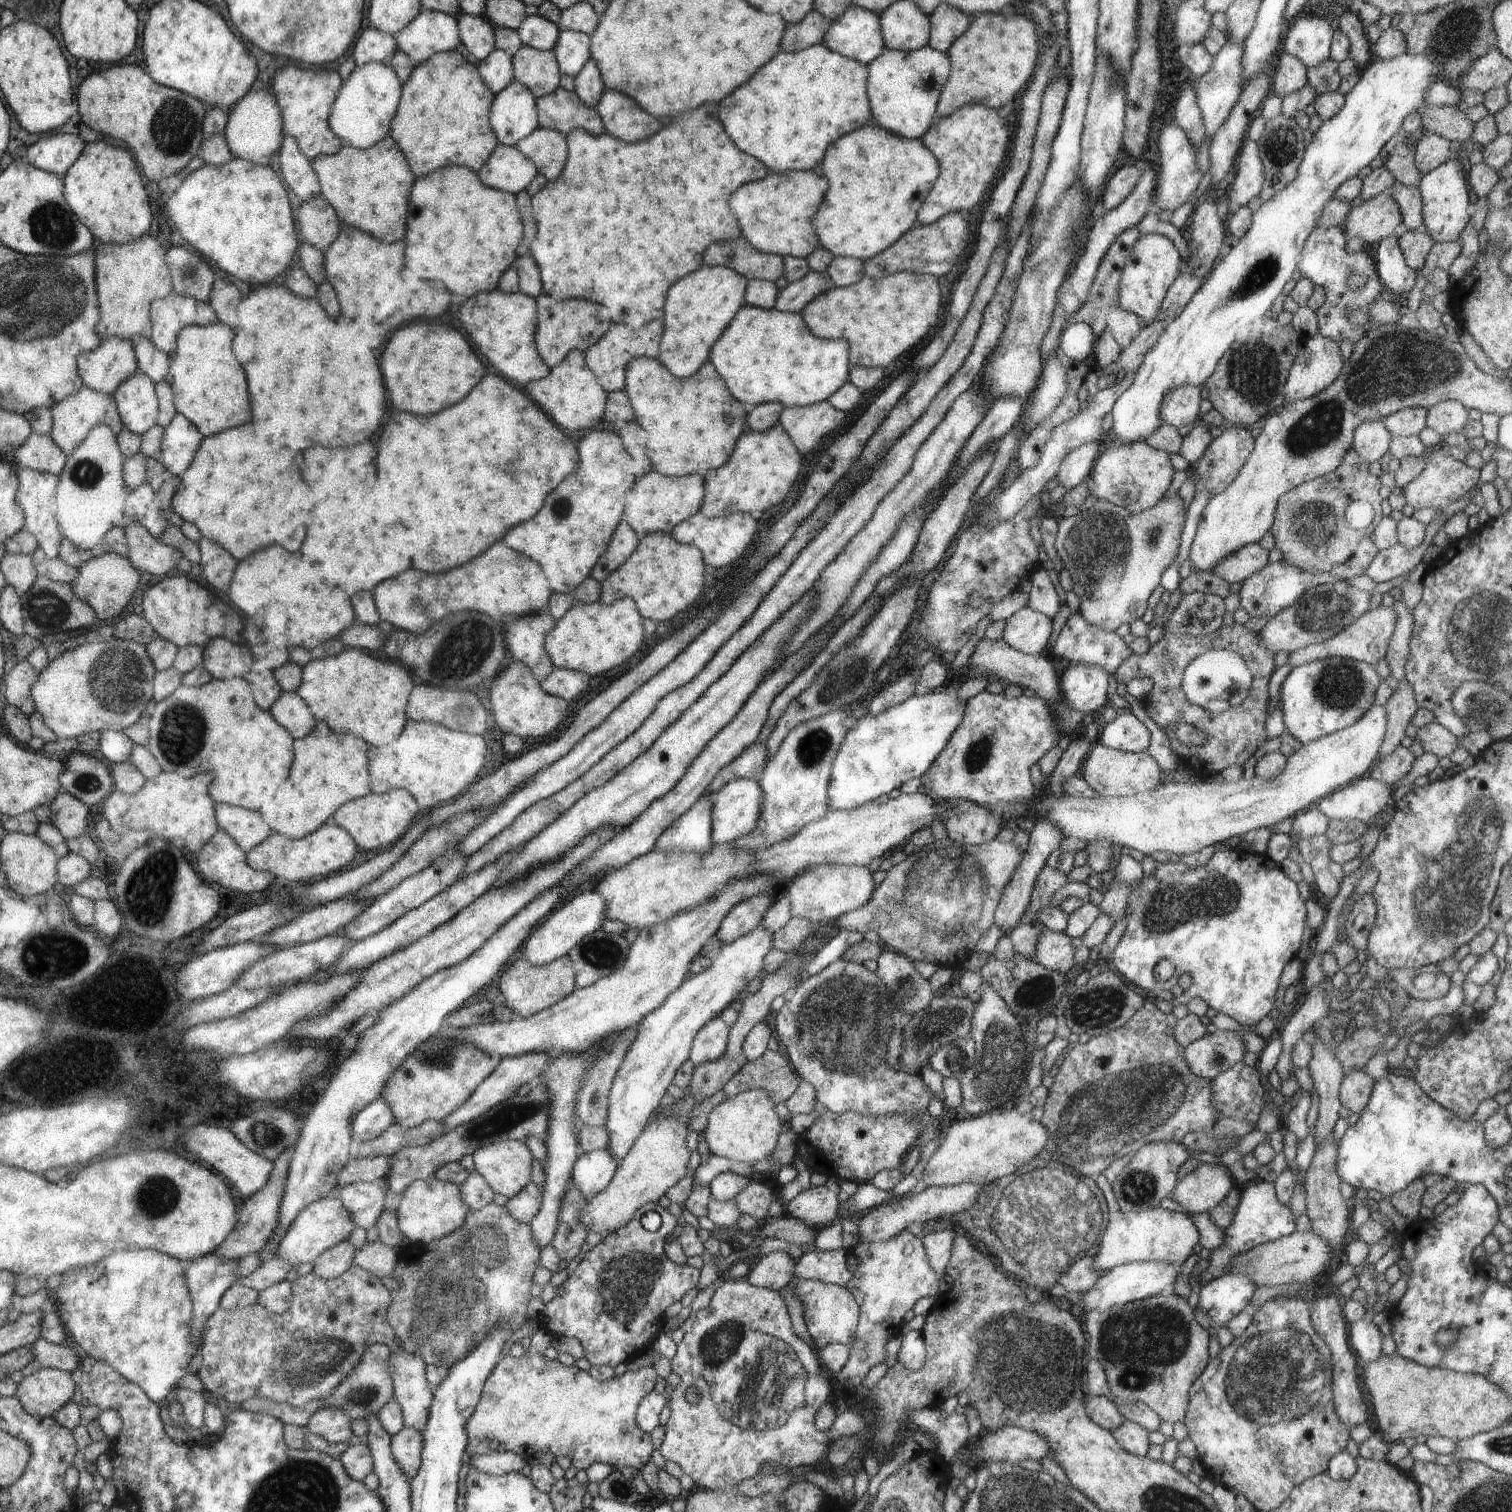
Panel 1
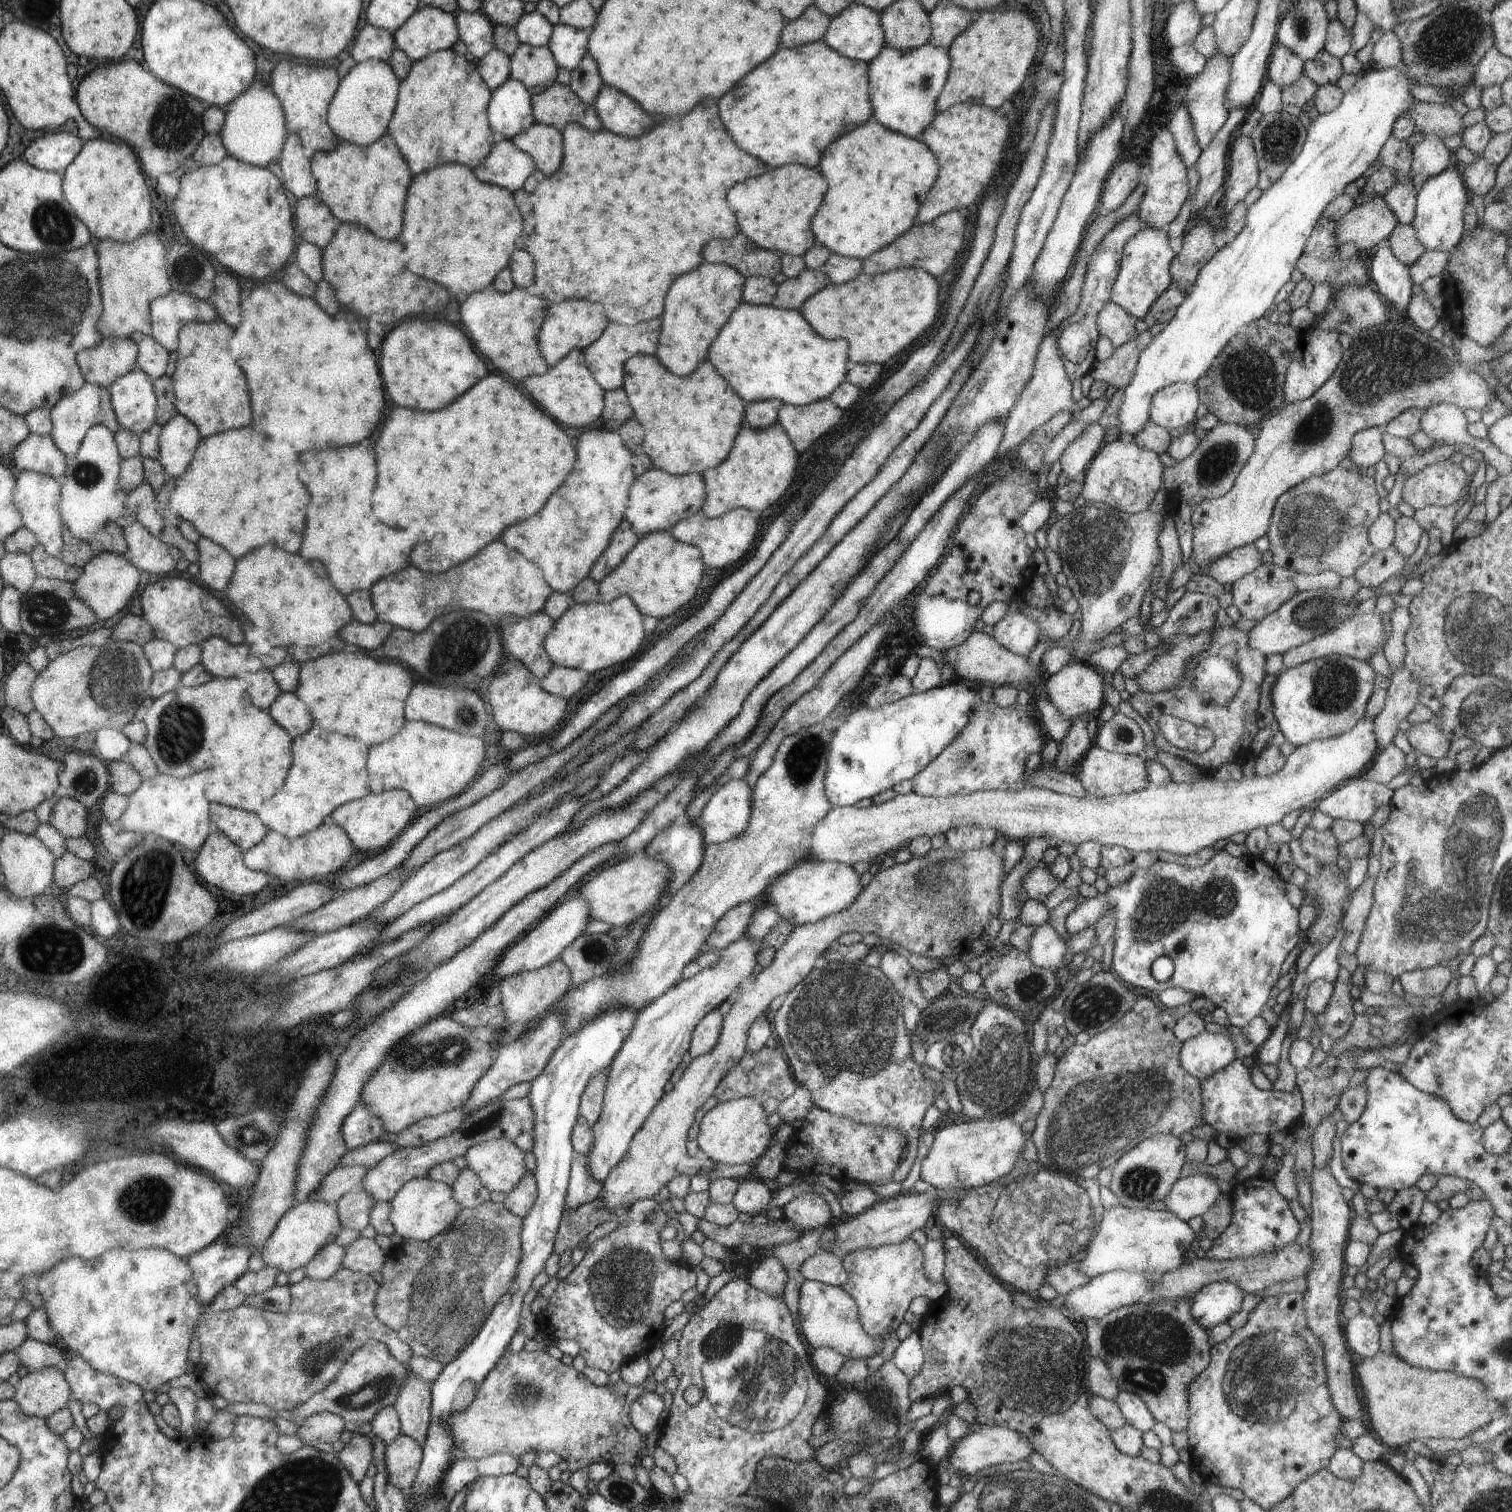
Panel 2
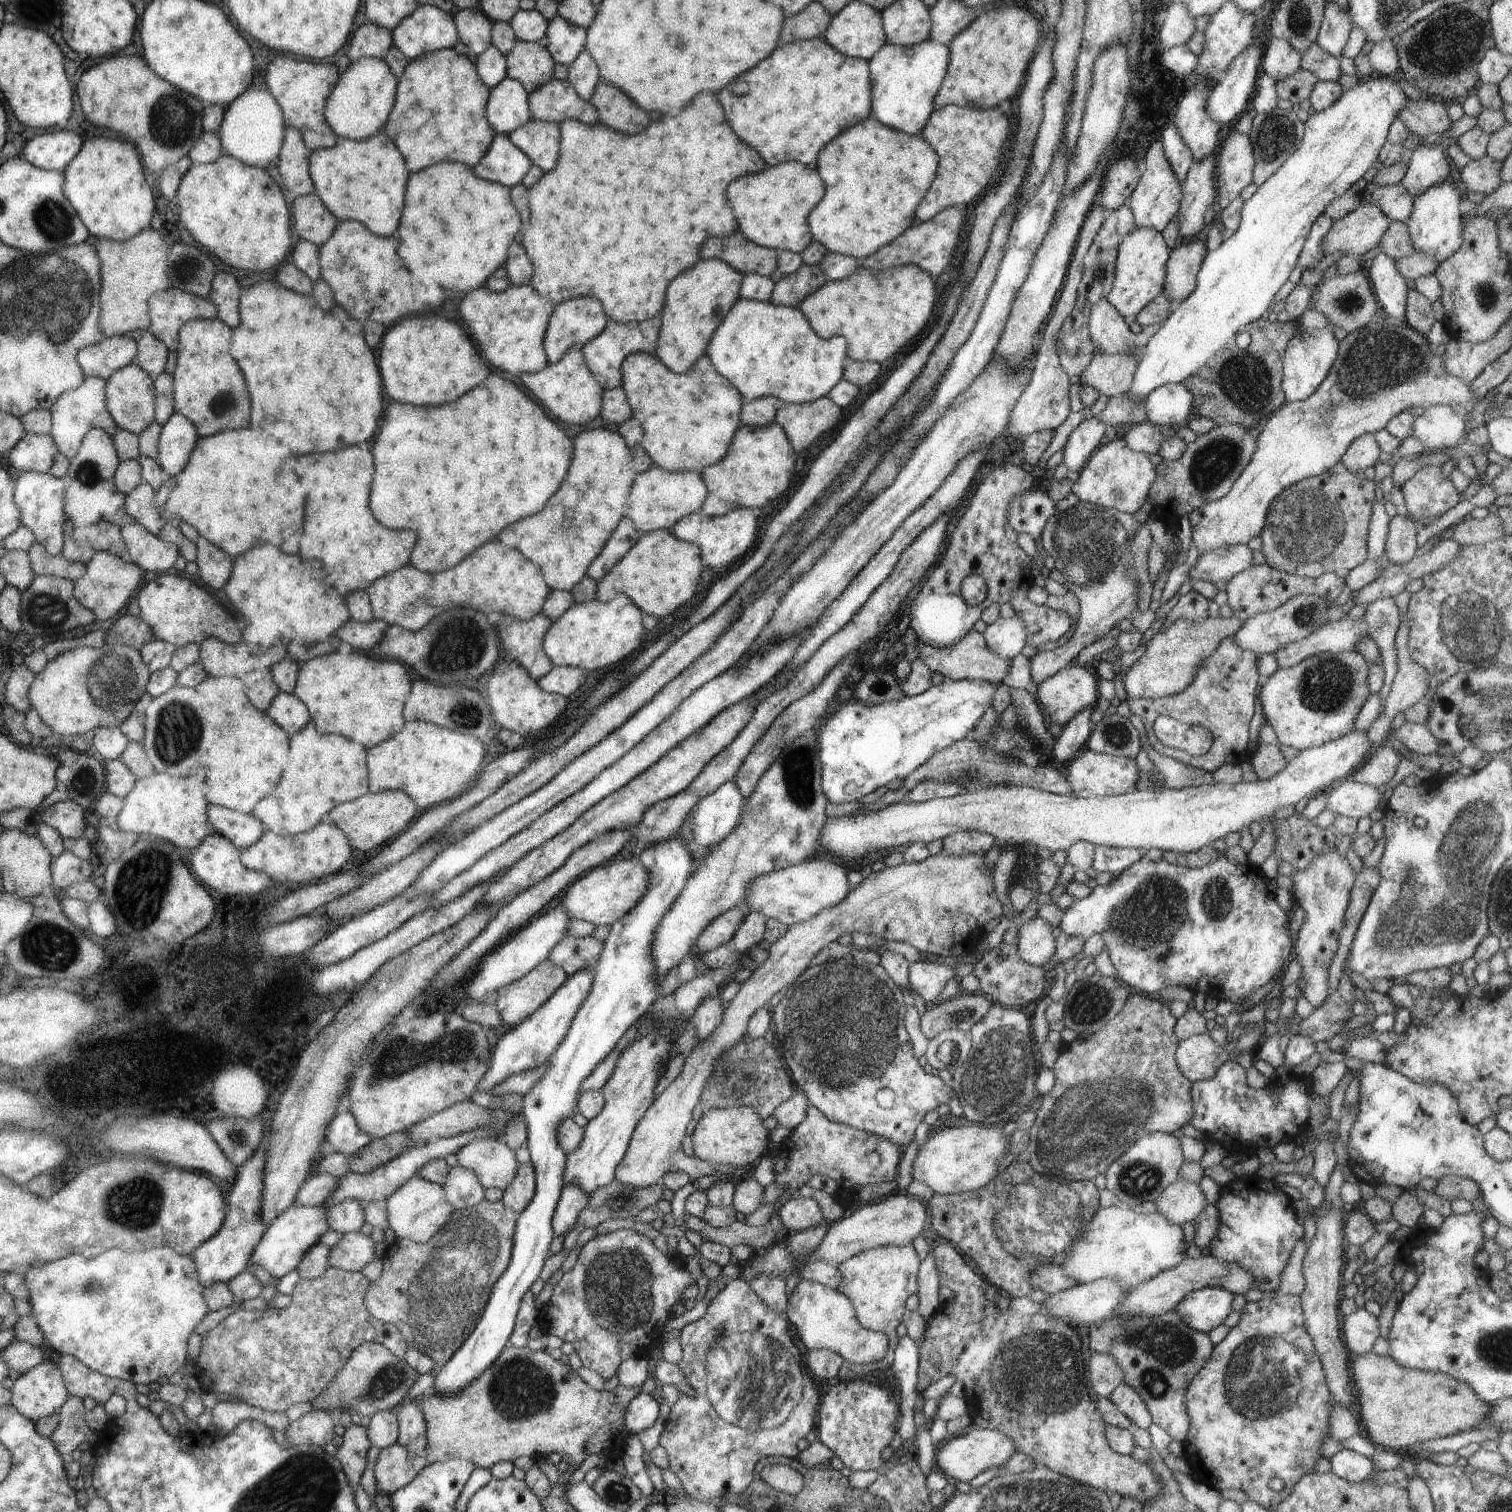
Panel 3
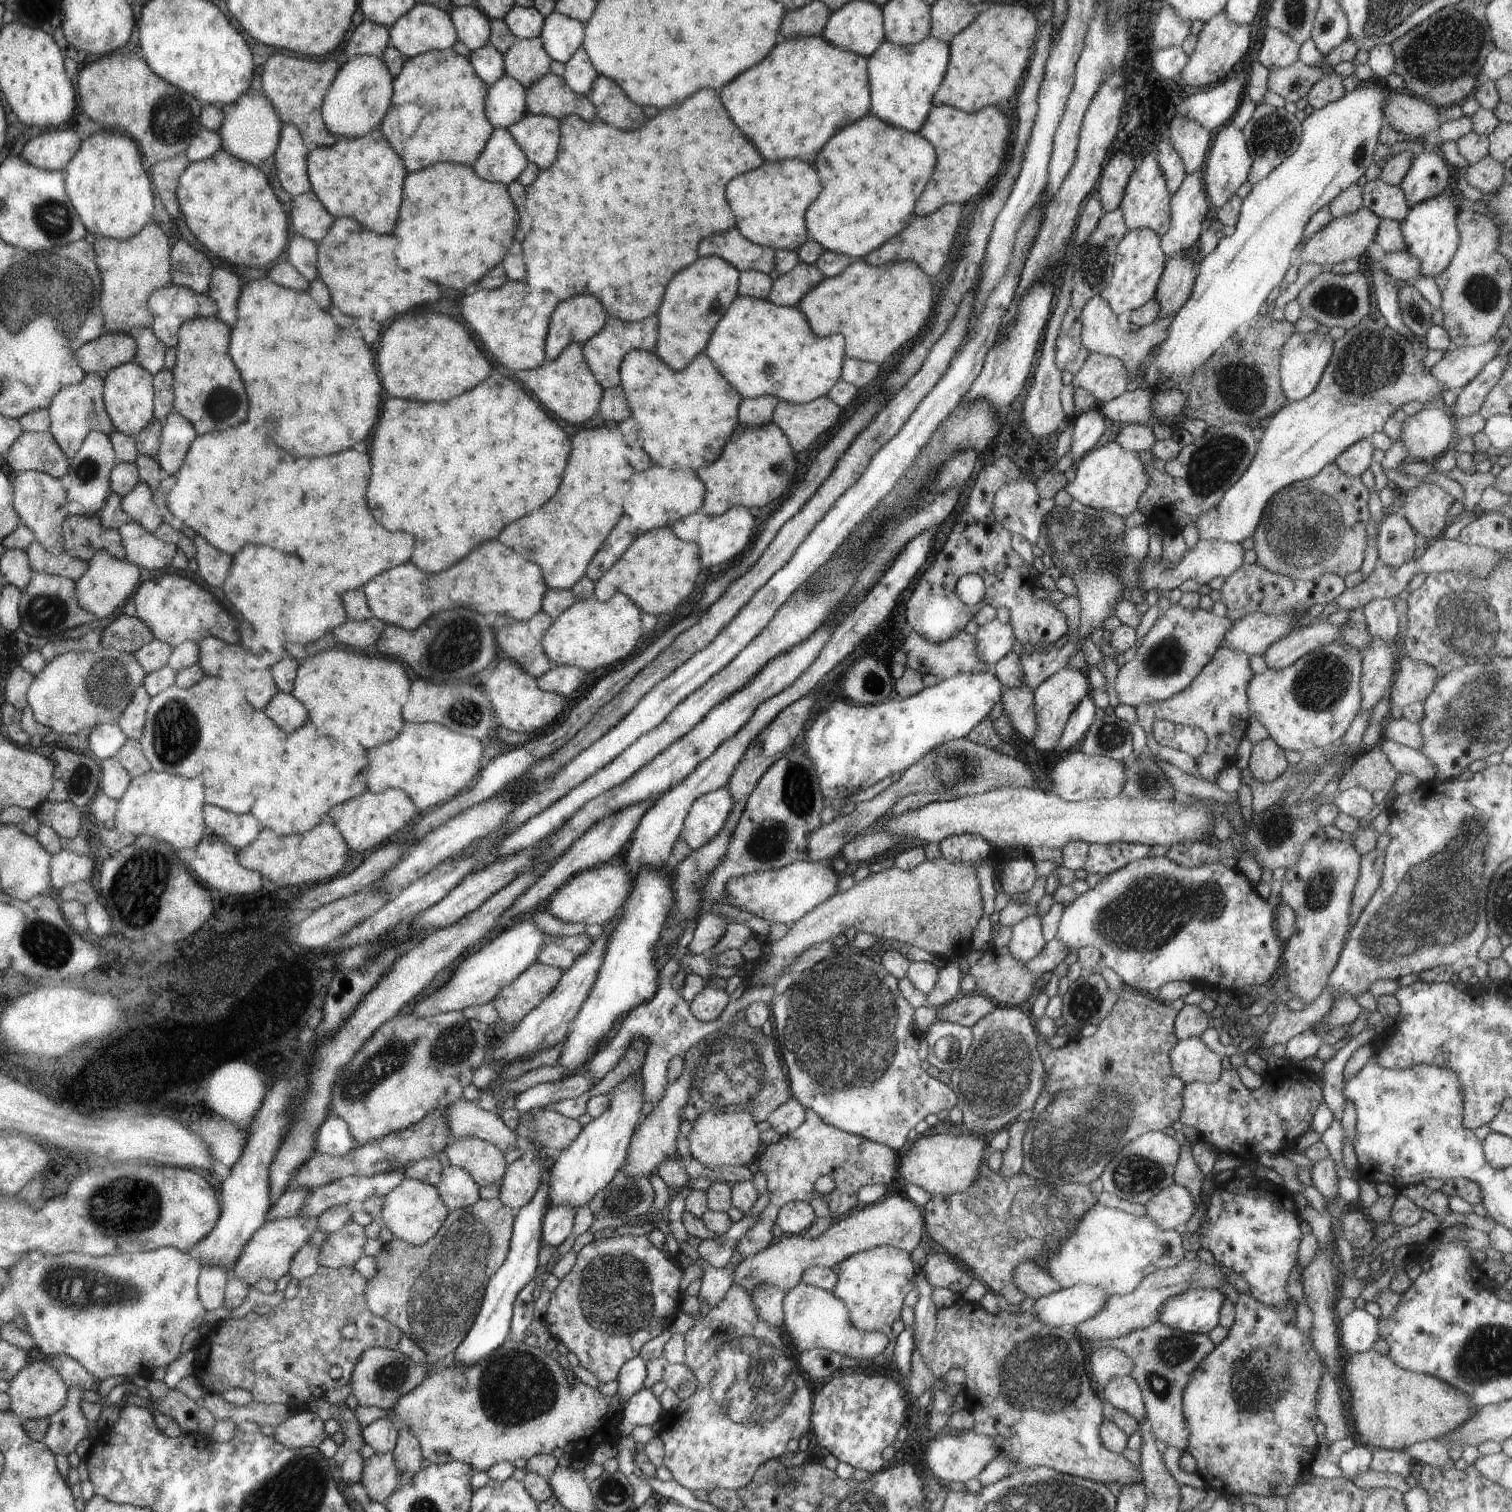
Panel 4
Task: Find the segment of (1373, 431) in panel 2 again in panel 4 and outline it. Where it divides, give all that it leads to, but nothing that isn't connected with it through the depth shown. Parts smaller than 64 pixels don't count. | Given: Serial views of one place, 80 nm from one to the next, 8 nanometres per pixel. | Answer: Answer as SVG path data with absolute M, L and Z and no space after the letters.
M1364 438L1352 444L1345 452L1342 452L1333 464L1336 464L1346 476L1362 477L1362 474L1369 469L1374 460L1375 449L1370 438Z

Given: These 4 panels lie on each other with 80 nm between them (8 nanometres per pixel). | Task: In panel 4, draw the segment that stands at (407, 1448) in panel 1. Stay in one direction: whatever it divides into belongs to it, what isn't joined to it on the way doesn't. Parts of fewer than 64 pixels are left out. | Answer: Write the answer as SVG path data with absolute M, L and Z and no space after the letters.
M394 1452L373 1454L364 1461L363 1479L360 1483L373 1502L384 1503L398 1488L400 1470L394 1460Z

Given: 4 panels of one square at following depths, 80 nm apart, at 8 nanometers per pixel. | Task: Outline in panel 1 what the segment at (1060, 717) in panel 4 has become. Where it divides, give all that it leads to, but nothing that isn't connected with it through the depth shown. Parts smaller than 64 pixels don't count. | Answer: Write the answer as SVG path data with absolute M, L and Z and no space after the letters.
M1071 663L1059 676L1064 703L1082 714L1108 706L1109 675L1099 666Z

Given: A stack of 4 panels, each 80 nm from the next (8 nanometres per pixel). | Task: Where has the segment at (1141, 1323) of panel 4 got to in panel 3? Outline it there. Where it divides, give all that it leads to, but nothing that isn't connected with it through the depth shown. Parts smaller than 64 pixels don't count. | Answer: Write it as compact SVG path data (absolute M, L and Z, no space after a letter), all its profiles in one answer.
M1200 1256L1200 1258L1186 1257L1176 1267L1160 1272L1151 1280L1145 1281L1143 1285L1132 1289L1126 1296L1124 1304L1120 1304L1114 1312L1118 1318L1132 1318L1132 1316L1160 1316L1173 1310L1185 1297L1205 1287L1216 1286L1231 1294L1245 1295L1248 1290L1256 1289L1256 1280L1252 1278L1252 1272L1248 1272L1244 1266L1220 1261L1215 1257Z

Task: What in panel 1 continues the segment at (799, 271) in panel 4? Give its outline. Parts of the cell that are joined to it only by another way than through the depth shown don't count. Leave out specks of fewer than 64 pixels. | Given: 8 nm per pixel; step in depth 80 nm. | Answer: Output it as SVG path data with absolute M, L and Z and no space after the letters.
M810 270L808 274L788 283L785 288L779 289L775 308L787 313L802 313L803 308L812 299L827 293L834 286L835 284L826 272L819 273Z

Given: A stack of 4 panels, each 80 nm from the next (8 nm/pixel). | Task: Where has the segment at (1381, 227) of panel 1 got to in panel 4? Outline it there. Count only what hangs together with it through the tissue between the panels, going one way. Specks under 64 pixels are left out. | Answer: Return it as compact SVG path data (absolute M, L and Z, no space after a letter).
M1365 207L1360 208L1360 210L1353 214L1348 214L1348 216L1333 219L1326 228L1322 228L1314 236L1310 236L1310 238L1303 237L1300 240L1295 263L1299 265L1310 262L1312 264L1320 264L1325 269L1330 269L1334 264L1346 260L1358 260L1366 252L1366 248L1375 241L1376 232L1380 228L1380 222L1382 222L1382 218Z

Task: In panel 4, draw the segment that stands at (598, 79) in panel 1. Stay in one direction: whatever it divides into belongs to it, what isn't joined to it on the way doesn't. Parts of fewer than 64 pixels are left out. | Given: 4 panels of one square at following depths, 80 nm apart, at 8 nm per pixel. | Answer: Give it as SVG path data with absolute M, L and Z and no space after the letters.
M583 46L571 56L570 60L564 63L564 68L563 79L580 95L587 96L600 75Z

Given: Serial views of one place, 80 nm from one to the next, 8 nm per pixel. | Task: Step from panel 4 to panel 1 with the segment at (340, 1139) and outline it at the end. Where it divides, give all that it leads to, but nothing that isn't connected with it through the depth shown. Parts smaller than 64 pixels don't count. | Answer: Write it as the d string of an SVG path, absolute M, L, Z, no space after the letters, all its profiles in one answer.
M380 1098L376 1099L353 1118L353 1124L352 1134L356 1142L365 1143L378 1138L381 1132L394 1124L390 1104Z

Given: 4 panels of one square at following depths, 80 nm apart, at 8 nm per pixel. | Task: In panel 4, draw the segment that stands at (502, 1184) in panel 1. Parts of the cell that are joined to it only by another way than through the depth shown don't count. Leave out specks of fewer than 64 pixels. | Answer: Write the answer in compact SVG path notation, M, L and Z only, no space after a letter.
M475 1138L451 1139L444 1151L451 1166L462 1168L472 1176L478 1187L502 1183L508 1164L500 1148L488 1141Z

